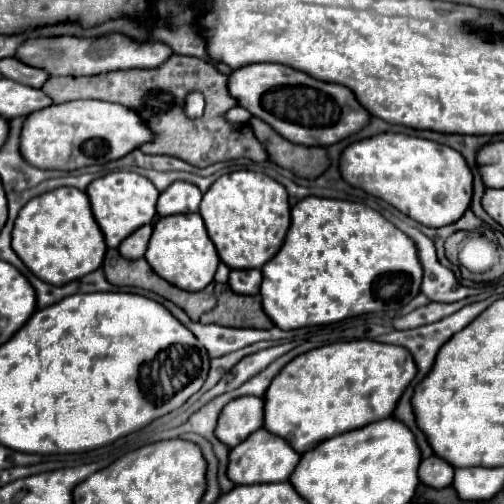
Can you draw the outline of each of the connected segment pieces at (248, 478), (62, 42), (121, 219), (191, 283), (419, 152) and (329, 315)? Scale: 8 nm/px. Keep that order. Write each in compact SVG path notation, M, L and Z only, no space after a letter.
M255 430L243 440L239 446L231 448L229 452L229 464L227 464L227 476L233 484L265 484L265 482L283 482L287 480L287 474L291 474L291 466L299 462L299 454L291 450L291 446L267 432L267 430Z
M111 34L107 38L93 40L75 38L75 36L59 36L59 38L31 38L19 50L17 56L21 62L43 68L51 76L95 76L113 70L131 70L131 68L157 68L171 56L171 48L161 42L151 44L135 44L127 36Z
M111 172L107 176L93 180L85 192L89 196L93 216L99 224L109 248L117 248L131 232L153 222L153 218L155 218L155 204L159 198L159 190L155 190L155 186L141 174Z
M179 214L159 218L153 226L153 236L145 252L145 260L155 270L155 274L187 292L203 290L213 280L219 264L217 250L211 238L207 236L203 218L199 214Z
M387 132L351 144L341 156L341 174L349 184L383 198L429 228L457 222L473 198L473 174L457 150L407 134Z
M307 196L293 206L291 228L287 232L285 244L261 268L261 272L263 272L263 284L261 284L263 310L273 320L273 324L283 330L333 324L369 312L399 310L419 294L423 280L423 268L417 256L417 246L405 232L395 228L377 210L361 202L319 198L319 196Z

